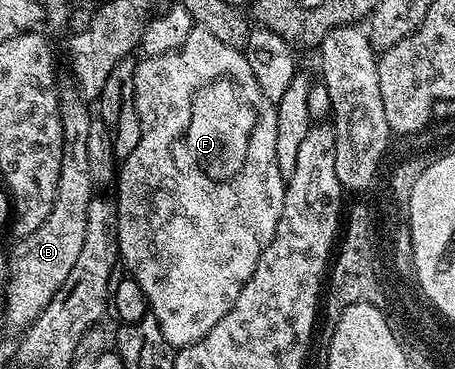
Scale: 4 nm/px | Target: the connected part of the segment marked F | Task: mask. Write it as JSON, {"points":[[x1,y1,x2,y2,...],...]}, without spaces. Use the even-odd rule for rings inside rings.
{"points":[[198,26,192,27,189,38,185,38,185,42,179,49,181,49,181,54,170,52,160,56,143,56,135,65,133,90,135,91,135,111,140,120,139,141,129,155,122,157,121,167,117,172,119,200,117,199,115,204,117,230,119,231,119,254,122,263,124,265,127,263,126,271,139,283,141,290,145,290,150,315,157,318,157,322,161,326,161,334,165,334,171,347,176,350,205,338,205,334,209,334,209,330,213,330,213,326,217,326,217,322,221,322,221,318,225,318,225,314,229,314,233,302,237,302,237,294,241,294,245,282,249,282,249,278,259,261,259,255,263,253,267,243,275,236,277,222,281,218,281,210,283,209,283,190,285,187,285,178,277,166,275,120,273,118,267,120,261,116,255,116,251,112,249,124,225,122,227,116,223,114,221,108,235,108,235,96,229,94,229,98,217,98,217,96,221,96,219,92,227,92,227,90,219,90,219,82,223,76,221,72,249,70,246,55,240,49,225,46,220,40,213,38,213,34,209,34,209,30],[207,42,211,42,209,50,211,50,213,58,207,58],[215,114,223,114,223,116,219,116,219,120,223,120,223,122,209,124,209,118,217,118]]}

